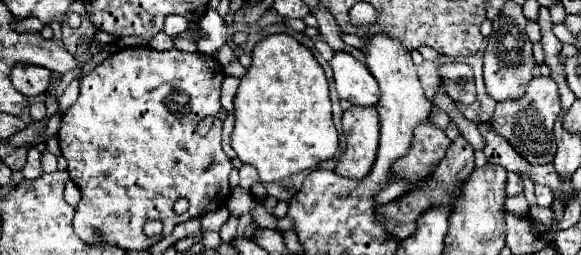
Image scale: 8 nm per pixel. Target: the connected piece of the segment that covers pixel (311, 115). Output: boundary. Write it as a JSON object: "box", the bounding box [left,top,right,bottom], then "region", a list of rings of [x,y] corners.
{"box":[231,33,339,183],"region":[[[275,33],[255,45],[253,63],[247,69],[247,75],[241,79],[235,95],[235,129],[231,135],[231,147],[241,163],[249,163],[257,169],[263,183],[281,181],[335,157],[339,149],[339,137],[331,117],[327,77],[313,53],[291,35]]]}

